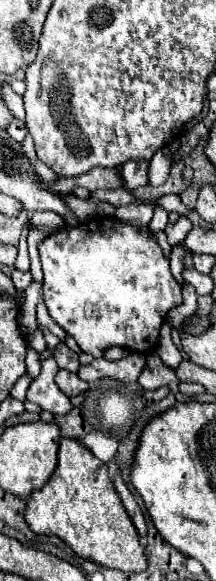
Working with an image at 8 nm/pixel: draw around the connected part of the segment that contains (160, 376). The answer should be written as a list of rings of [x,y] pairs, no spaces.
[[[154,353],[148,355],[146,367],[144,367],[144,371],[140,373],[140,377],[138,377],[138,385],[140,385],[142,389],[146,389],[146,391],[154,391],[154,389],[160,389],[160,387],[170,385],[170,383],[178,385],[178,379],[176,379],[174,371],[172,371],[170,367],[166,367],[166,365],[160,361],[158,355],[154,355]]]

